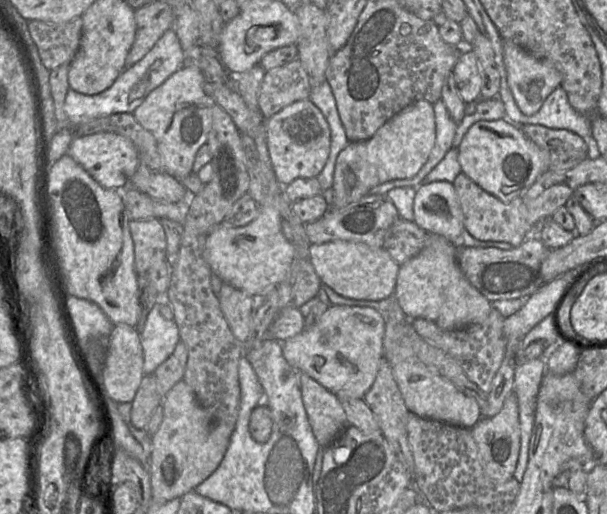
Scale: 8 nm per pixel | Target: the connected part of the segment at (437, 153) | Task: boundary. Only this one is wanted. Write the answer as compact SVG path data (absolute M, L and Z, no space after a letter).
M442 99L433 103L436 137L427 161L420 170L411 178L390 180L368 191L368 195L386 194L392 188L419 186L425 176L443 159L445 154L452 148L454 135L457 128Z

